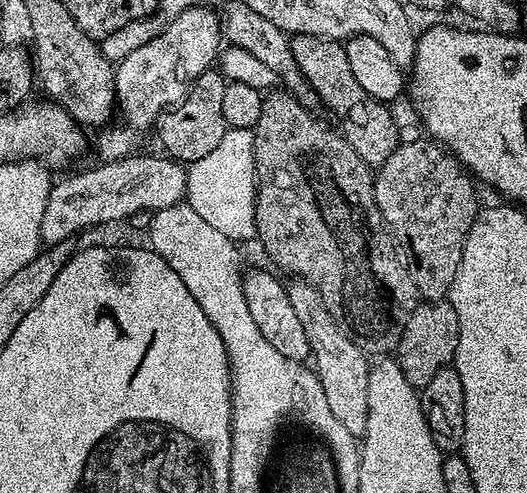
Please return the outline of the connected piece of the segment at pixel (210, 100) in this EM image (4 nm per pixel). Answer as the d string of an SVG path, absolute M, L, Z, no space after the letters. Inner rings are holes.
M210 68L193 82L187 96L176 106L165 111L155 123L157 138L166 155L175 162L190 164L203 159L218 147L226 132L223 120L223 88L227 79L216 69Z

